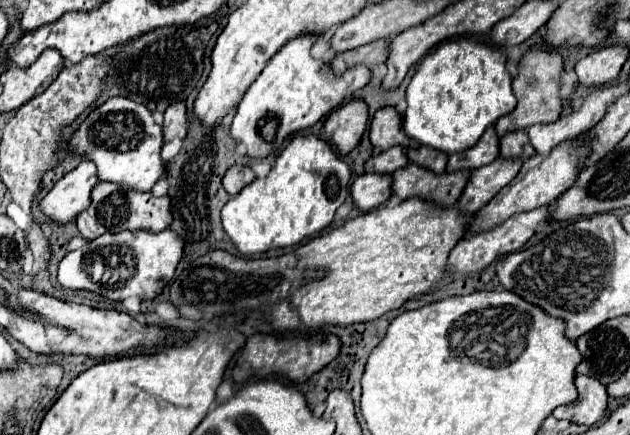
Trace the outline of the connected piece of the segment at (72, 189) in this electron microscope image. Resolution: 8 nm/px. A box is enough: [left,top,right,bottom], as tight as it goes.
[40,160,98,226]

